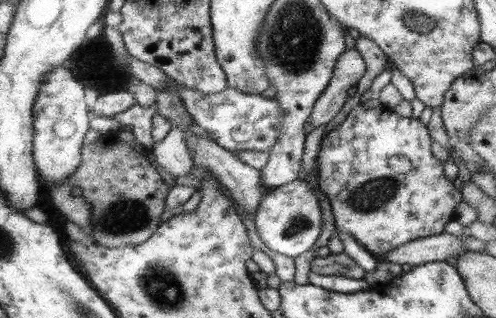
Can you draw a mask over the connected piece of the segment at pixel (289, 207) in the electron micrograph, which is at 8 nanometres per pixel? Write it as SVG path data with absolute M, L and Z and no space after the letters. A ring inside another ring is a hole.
M298 178L265 192L257 212L253 214L253 222L256 233L267 248L292 259L309 250L321 232L321 212L317 198L309 190L308 184Z

